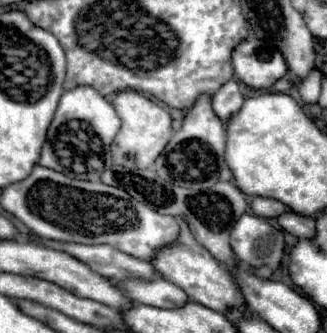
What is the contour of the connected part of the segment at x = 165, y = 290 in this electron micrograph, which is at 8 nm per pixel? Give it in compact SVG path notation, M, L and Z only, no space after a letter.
M125 280L117 284L123 290L129 290L129 298L137 300L139 304L149 304L155 308L181 308L191 302L185 290L171 284L169 280Z

